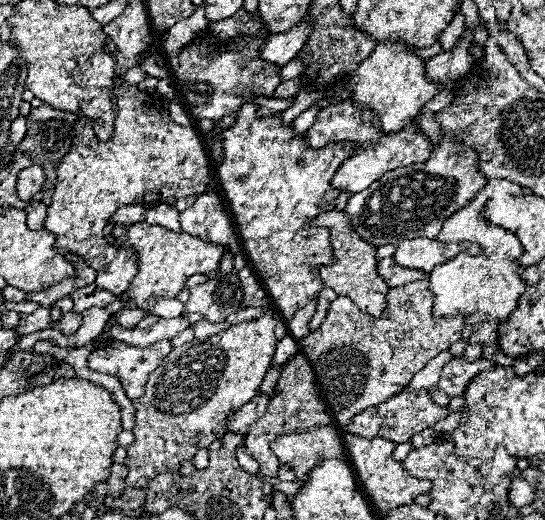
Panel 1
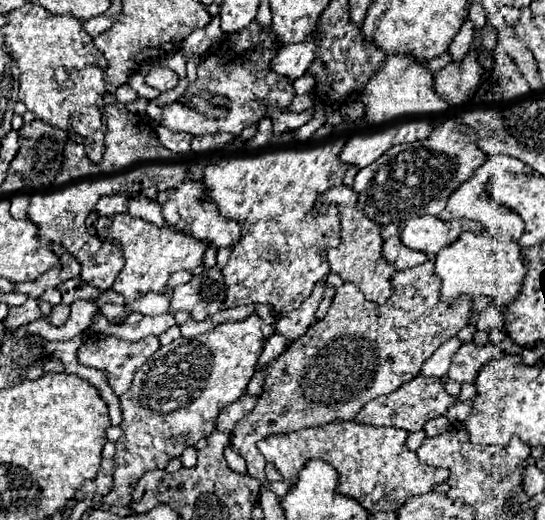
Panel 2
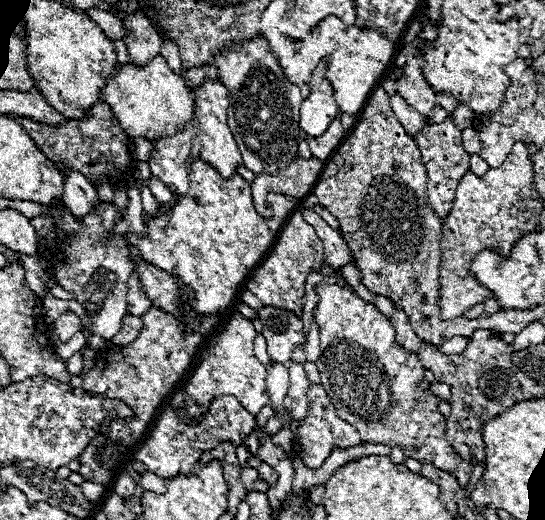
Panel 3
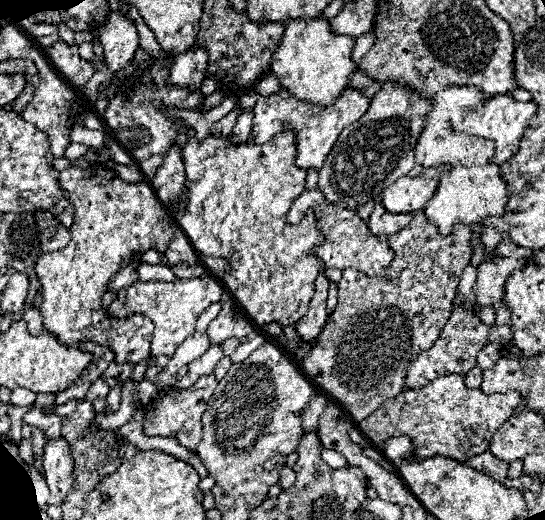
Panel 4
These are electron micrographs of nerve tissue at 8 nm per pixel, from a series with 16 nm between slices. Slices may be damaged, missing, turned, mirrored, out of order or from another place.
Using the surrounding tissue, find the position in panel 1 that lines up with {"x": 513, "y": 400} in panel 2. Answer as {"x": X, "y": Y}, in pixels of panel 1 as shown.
{"x": 501, "y": 413}

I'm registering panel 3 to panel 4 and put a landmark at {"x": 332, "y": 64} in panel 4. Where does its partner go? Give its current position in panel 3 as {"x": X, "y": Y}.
{"x": 168, "y": 89}

